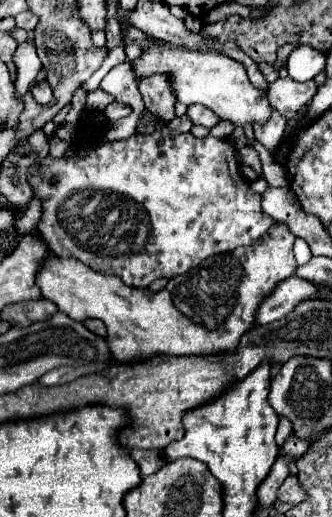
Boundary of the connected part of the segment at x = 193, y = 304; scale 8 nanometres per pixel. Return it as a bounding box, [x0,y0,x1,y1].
[36,224,298,364]

